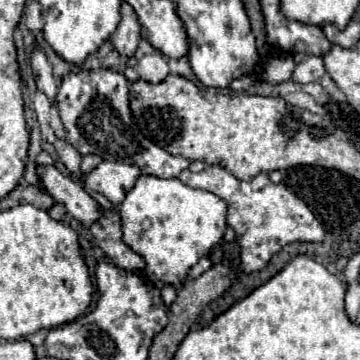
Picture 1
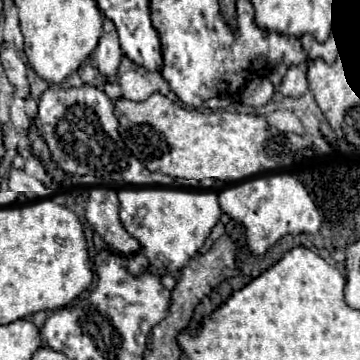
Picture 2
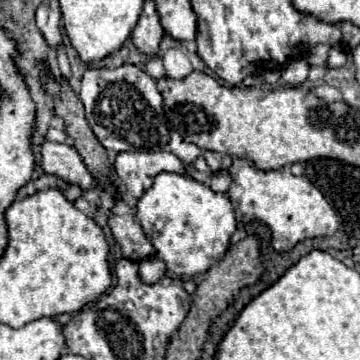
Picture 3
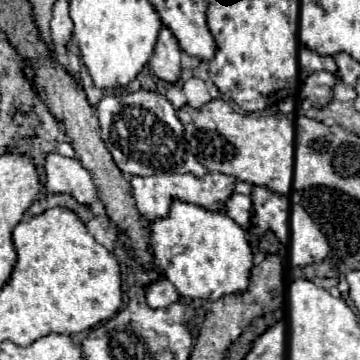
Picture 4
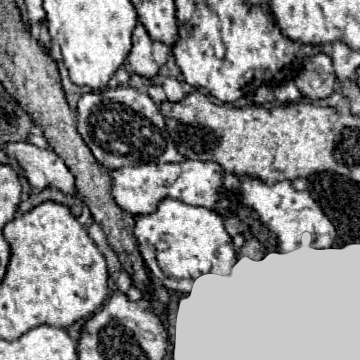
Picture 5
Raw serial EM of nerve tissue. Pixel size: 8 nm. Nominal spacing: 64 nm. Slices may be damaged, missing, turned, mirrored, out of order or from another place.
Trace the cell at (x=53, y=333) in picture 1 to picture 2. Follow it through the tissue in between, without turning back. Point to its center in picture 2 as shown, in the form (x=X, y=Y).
(x=110, y=331)

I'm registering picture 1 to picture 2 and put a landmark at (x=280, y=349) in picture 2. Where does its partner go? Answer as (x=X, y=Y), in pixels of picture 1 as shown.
(x=284, y=359)

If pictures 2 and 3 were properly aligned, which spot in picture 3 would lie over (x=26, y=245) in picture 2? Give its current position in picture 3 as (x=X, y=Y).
(x=44, y=250)

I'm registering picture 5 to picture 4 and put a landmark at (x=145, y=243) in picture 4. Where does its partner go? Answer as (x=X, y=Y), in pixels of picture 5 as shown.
(x=127, y=234)

